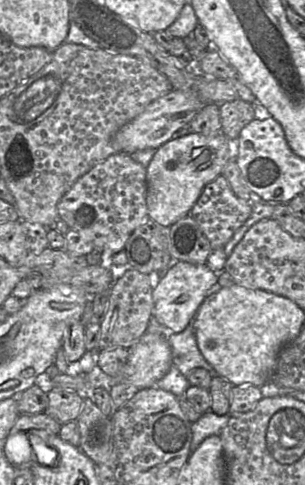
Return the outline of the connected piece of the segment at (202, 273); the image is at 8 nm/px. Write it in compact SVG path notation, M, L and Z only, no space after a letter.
M177 261L162 273L153 289L153 316L169 333L180 333L189 325L205 298L219 288L222 287L218 284L218 274L207 264Z

